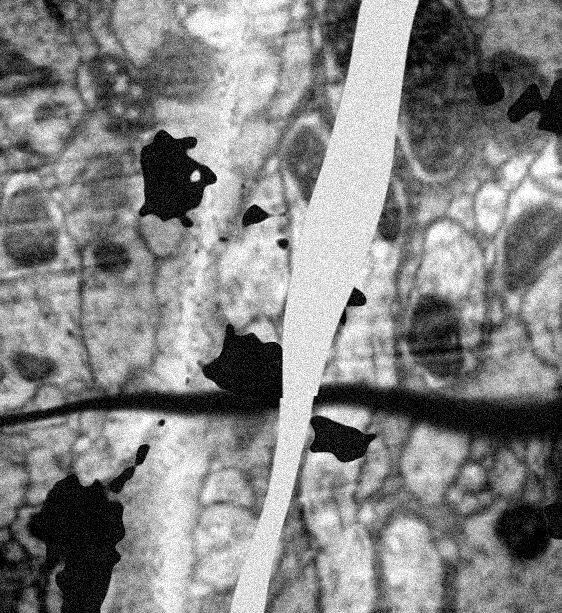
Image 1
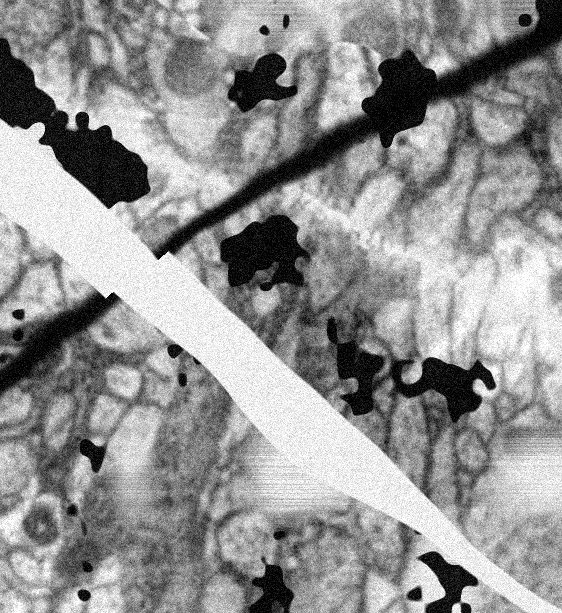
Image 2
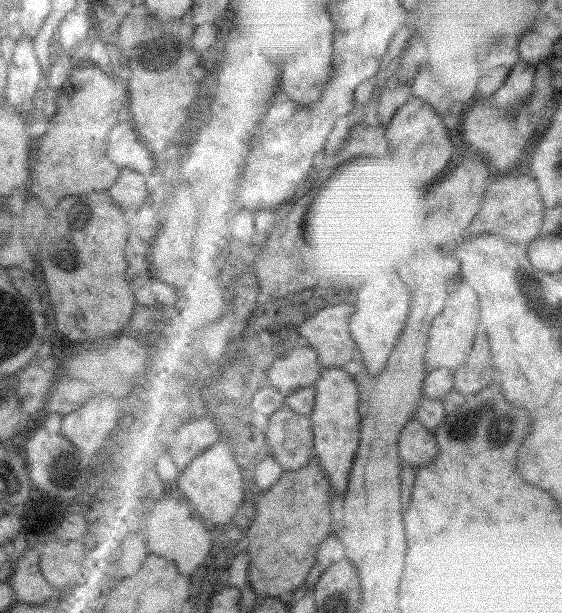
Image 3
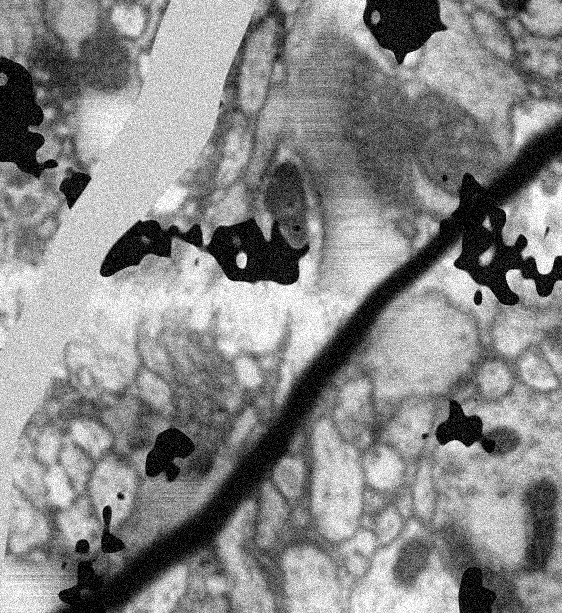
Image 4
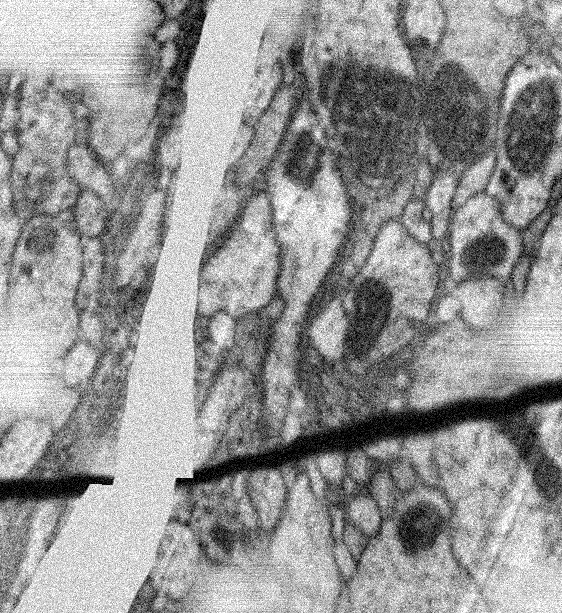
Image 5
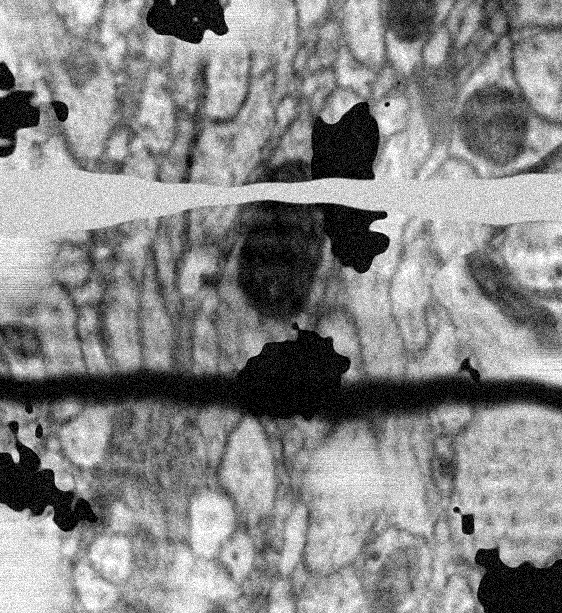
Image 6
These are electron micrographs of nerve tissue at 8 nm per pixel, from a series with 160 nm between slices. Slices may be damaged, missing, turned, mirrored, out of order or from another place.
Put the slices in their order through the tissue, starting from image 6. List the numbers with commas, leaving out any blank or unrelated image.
6, 3, 2, 5, 4, 1

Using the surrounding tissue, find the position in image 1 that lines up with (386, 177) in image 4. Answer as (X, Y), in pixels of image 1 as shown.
(464, 139)

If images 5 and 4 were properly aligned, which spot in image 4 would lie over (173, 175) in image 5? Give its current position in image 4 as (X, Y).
(216, 220)

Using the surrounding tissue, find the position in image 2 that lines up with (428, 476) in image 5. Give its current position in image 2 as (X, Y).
(524, 409)

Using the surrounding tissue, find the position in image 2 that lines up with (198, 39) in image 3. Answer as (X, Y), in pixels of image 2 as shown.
(221, 77)

